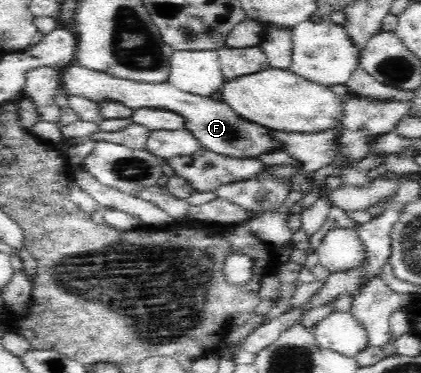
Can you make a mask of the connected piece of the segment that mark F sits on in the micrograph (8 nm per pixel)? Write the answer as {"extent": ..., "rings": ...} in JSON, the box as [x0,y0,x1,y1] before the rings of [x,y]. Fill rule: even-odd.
{"extent":[63,61,284,158],"rings":[[[74,61],[71,66],[63,70],[63,90],[66,95],[82,95],[97,104],[114,100],[122,102],[128,108],[136,110],[138,108],[156,108],[172,111],[182,119],[184,125],[204,150],[215,152],[216,154],[234,158],[259,158],[268,152],[283,150],[284,143],[274,137],[274,130],[252,123],[235,112],[228,102],[224,100],[214,100],[212,97],[205,97],[196,94],[183,92],[172,87],[168,82],[163,84],[136,83],[134,81],[124,81],[116,79],[102,72],[88,71],[88,68],[80,67]]]}

